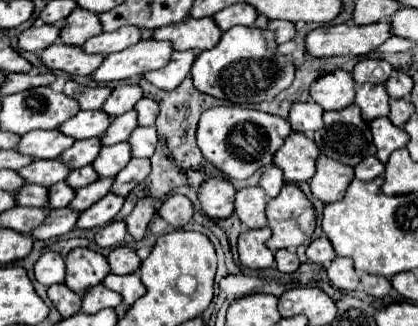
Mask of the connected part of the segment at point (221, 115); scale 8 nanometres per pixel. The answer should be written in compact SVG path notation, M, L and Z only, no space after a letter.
M219 106L207 110L197 128L197 146L207 162L233 180L247 180L259 168L273 162L273 154L281 148L283 140L289 136L291 126L287 120L265 114L251 108L239 106Z

